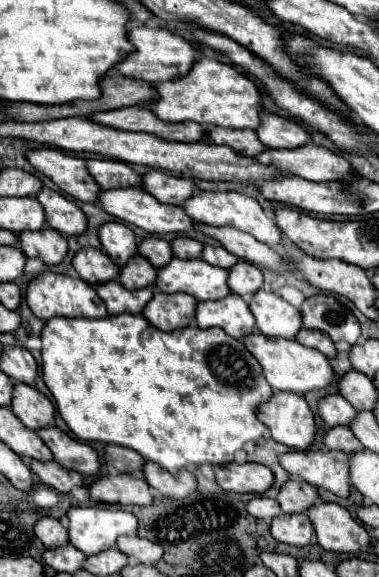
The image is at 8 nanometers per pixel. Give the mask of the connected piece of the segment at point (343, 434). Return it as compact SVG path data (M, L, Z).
M337 425L337 427L329 429L327 435L325 435L325 439L323 439L323 445L329 447L329 449L339 449L339 451L343 451L347 455L363 451L363 445L359 445L359 441L351 433L351 429L343 427L343 425Z

